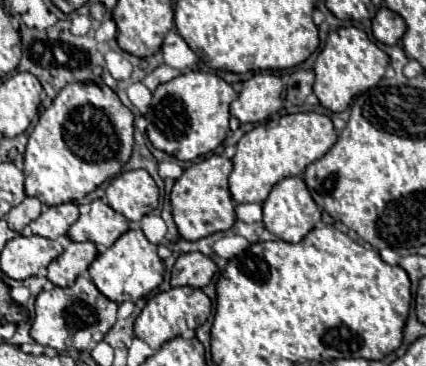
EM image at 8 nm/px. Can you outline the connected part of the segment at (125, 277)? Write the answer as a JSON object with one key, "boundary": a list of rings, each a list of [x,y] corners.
{"boundary":[[[131,229],[123,233],[105,253],[99,253],[89,267],[89,275],[95,287],[115,303],[123,303],[123,301],[135,303],[137,299],[147,297],[163,283],[163,273],[165,273],[165,265],[157,255],[157,245],[149,243],[149,239],[139,229],[137,231]]]}

